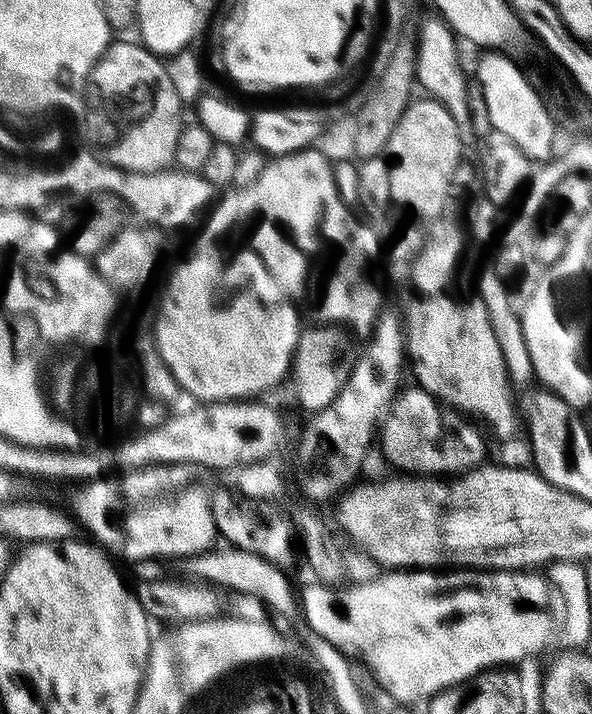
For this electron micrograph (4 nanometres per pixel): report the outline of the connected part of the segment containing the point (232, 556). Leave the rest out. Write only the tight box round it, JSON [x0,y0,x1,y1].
[182,546,298,616]

